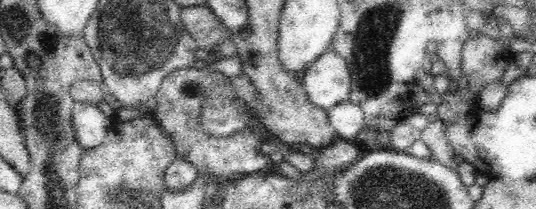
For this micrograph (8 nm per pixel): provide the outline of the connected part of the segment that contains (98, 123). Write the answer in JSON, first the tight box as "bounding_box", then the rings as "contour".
{"bounding_box":[71,102,111,149],"contour":[[[75,102],[71,116],[76,142],[80,147],[91,149],[104,142],[111,118],[107,118],[98,105]]]}

